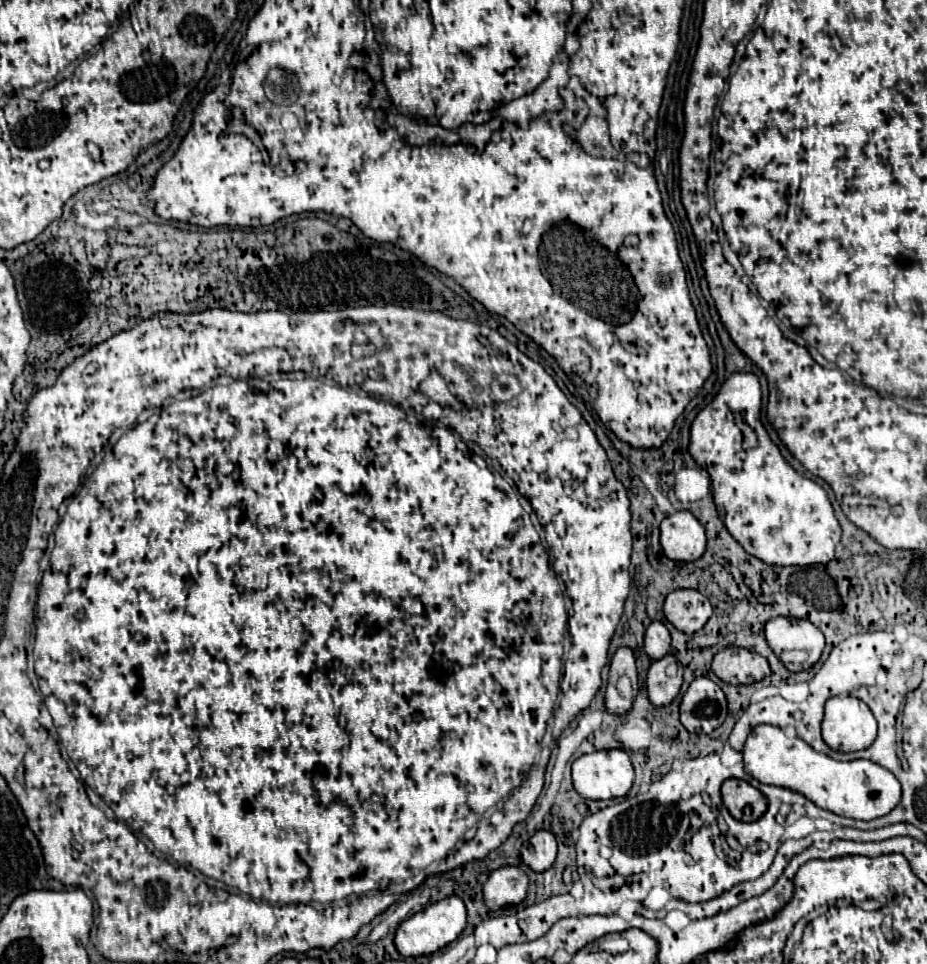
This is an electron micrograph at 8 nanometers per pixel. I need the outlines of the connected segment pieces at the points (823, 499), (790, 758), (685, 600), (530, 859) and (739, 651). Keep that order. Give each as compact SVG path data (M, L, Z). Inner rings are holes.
M734 373L726 379L714 401L704 407L690 429L690 455L694 461L704 467L712 479L712 495L714 503L726 509L724 525L730 531L730 535L744 547L746 553L758 557L760 561L768 565L826 565L834 559L834 549L840 541L840 523L834 517L832 503L828 499L828 493L812 479L800 475L780 453L780 449L772 443L768 431L764 429L760 421L760 407L762 407L762 389L760 381L752 373ZM734 413L740 413L744 423L756 431L758 445L752 449L744 449L742 441L744 435L734 423Z
M756 725L746 739L742 755L746 773L756 781L798 791L818 807L844 817L866 821L882 817L890 813L902 797L898 779L878 763L866 759L836 761L824 753L814 751L800 737L786 737L784 731L774 725Z
M676 589L664 601L666 619L682 633L700 631L712 615L712 605L706 595L694 589Z
M538 831L522 845L522 861L532 871L546 871L556 859L556 839L550 831Z
M726 647L714 655L712 671L718 679L730 685L750 685L770 675L768 661L742 647Z

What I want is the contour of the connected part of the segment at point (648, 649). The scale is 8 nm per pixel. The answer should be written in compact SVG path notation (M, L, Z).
M652 621L650 627L646 629L644 635L644 653L652 659L658 661L670 651L670 633L660 621Z

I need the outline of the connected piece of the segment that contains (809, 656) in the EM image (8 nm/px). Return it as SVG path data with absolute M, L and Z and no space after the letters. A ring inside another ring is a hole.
M772 619L766 623L766 639L788 671L810 669L824 649L822 631L806 619Z

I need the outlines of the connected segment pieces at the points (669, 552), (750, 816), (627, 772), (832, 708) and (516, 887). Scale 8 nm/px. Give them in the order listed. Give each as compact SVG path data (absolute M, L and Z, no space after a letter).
M676 511L660 523L660 545L668 559L696 561L706 551L704 527L690 511Z
M728 779L722 783L722 801L738 821L758 821L766 813L766 797L746 781Z
M624 749L596 751L572 763L572 781L584 799L626 797L634 781L634 769Z
M832 697L822 721L824 743L842 753L860 751L876 739L876 719L866 703L854 697Z
M500 867L484 883L484 903L490 909L518 905L526 899L528 877L518 867Z

